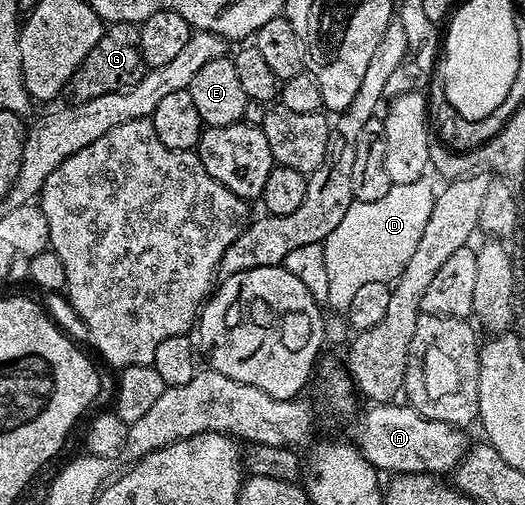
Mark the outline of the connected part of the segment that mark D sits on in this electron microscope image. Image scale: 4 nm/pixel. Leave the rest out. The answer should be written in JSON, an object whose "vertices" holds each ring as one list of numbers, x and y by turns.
{"vertices":[[427,180,413,184,397,184,381,196,381,200,354,201,341,219,341,224,322,242,326,271,329,278,329,296,326,302,339,312,346,311,357,288,370,282,387,282,389,276,397,276,409,264,421,232,433,212,436,191]]}

